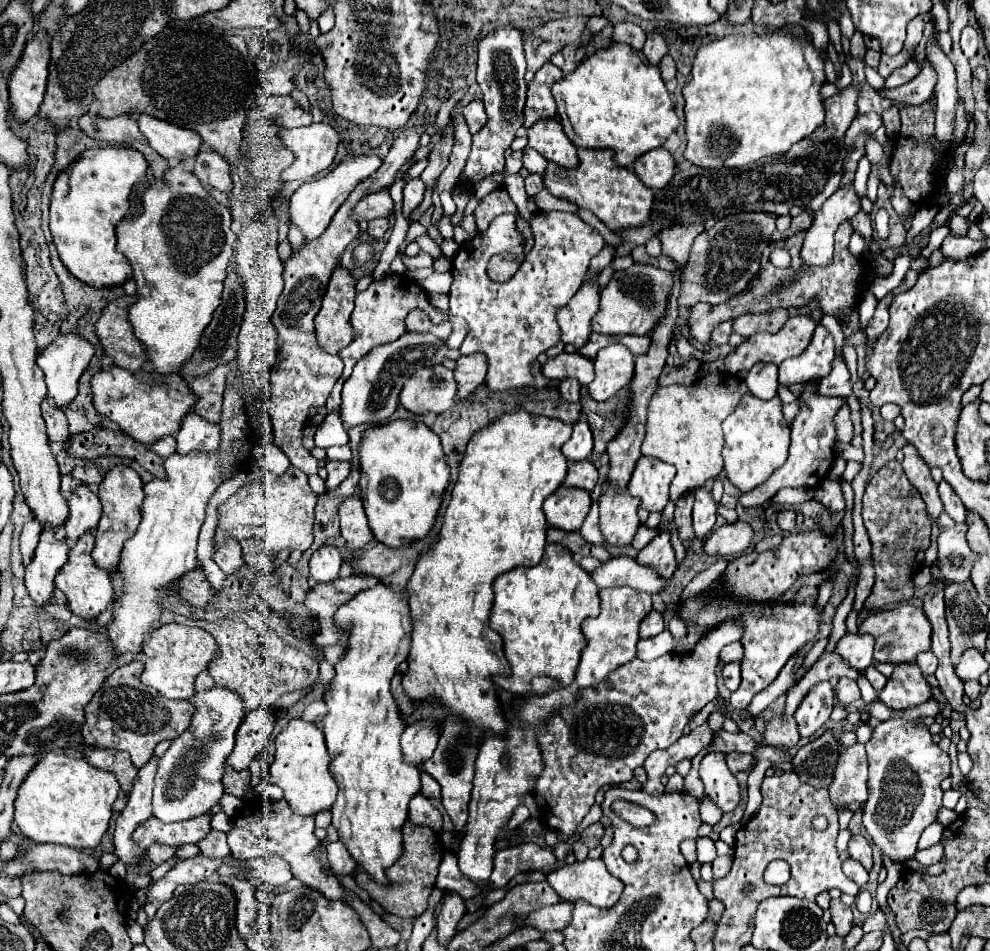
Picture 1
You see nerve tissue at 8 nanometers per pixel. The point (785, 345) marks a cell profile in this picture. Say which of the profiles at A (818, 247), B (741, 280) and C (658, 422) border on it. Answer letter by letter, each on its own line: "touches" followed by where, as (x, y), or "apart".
A: apart
B: apart
C: touches (732, 373)

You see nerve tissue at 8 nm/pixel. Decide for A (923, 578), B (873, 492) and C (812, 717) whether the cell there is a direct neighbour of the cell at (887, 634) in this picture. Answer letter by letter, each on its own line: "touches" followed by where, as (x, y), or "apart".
A: apart
B: touches (890, 606)
C: apart

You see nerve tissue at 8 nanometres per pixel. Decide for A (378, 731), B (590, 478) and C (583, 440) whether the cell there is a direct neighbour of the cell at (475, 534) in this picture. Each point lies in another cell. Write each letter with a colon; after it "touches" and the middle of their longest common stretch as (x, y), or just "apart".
A: touches (411, 622)
B: touches (566, 474)
C: touches (563, 444)

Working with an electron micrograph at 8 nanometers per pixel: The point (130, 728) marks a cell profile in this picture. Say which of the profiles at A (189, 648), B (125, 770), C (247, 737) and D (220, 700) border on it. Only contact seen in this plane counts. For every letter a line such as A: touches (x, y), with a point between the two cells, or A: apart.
A: touches (158, 690)
B: touches (126, 752)
C: apart
D: touches (189, 720)

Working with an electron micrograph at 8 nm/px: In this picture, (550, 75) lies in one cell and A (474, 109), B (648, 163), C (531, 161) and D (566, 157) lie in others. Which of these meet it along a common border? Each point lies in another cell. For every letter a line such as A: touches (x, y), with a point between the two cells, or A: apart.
A: apart
B: touches (554, 97)
C: apart
D: touches (538, 119)

